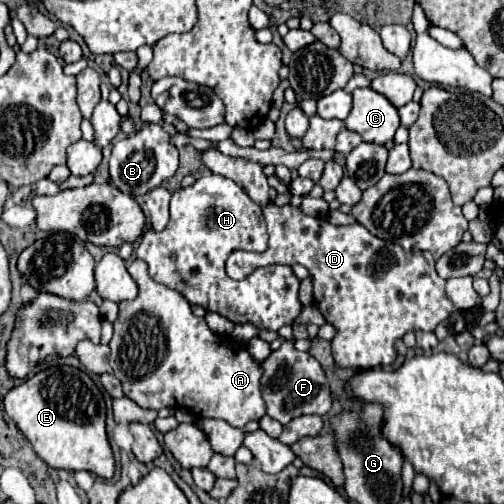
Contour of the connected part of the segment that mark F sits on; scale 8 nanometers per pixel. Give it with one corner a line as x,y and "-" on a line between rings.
295,338
283,340
281,348
271,352
271,356
263,362
263,398
267,400
267,414
281,424
287,424
289,420
301,416
301,414
317,414
323,416
331,408
331,390
329,380
325,376
325,370
321,364
309,354
299,352
295,348

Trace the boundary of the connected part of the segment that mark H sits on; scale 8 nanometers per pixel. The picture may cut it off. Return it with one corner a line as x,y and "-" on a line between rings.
205,174
193,186
181,188
171,198
171,220
163,232
149,228
141,244
137,248
137,258
149,264
149,274
155,282
177,290
187,298
189,304
201,306
209,312
217,312
235,324
253,324
261,330
277,332
285,324
293,324
293,320
301,312
301,302
297,298
299,280
295,278
291,266
265,266
257,268
249,280
231,280
225,272
225,262
235,250
253,250
263,252
267,248
267,228
261,206
255,204
243,188
239,188
233,180
219,174

